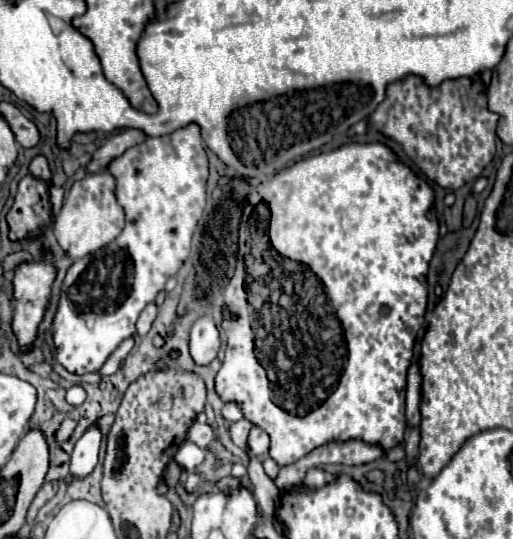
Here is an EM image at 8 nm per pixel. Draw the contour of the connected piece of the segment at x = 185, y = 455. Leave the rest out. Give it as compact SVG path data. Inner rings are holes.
M182 443L180 449L176 451L174 455L174 461L186 471L186 473L192 473L202 461L204 461L204 449L200 449L198 445L192 445L192 443Z

